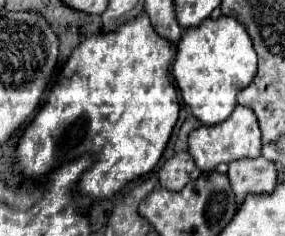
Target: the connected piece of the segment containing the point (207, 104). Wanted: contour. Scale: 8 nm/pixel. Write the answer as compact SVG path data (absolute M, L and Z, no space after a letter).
M207 18L201 26L183 32L177 44L177 56L171 68L191 114L207 126L221 124L237 106L237 94L253 80L257 72L257 54L247 30L235 18Z

